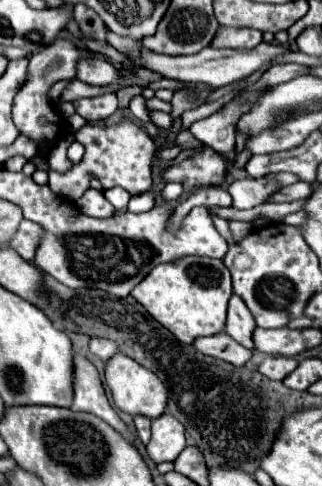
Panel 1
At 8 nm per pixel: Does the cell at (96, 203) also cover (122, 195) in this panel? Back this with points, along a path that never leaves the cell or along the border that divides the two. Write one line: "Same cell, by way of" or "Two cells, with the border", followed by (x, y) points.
Two cells, with the border (103, 192), (106, 200), (117, 211)

